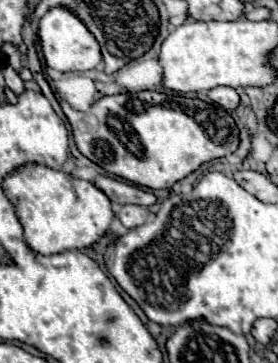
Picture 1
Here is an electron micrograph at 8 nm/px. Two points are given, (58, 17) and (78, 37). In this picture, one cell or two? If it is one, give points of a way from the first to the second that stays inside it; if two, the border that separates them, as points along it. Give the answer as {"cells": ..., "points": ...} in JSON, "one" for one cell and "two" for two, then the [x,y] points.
{"cells":"one","points":[[64,29]]}

